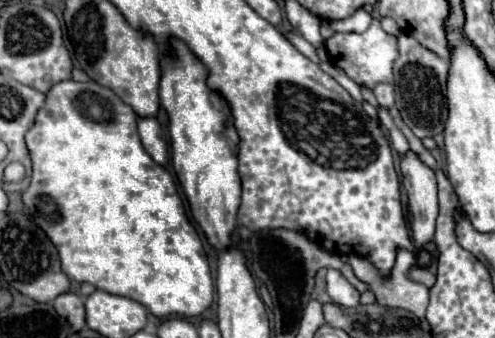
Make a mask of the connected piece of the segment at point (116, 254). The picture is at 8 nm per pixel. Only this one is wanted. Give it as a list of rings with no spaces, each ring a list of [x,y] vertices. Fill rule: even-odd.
[[[65,80],[65,82],[55,84],[51,88],[51,92],[47,94],[45,106],[37,112],[35,126],[27,132],[27,146],[29,146],[31,160],[33,160],[33,178],[31,178],[29,188],[23,192],[23,204],[25,204],[27,212],[31,210],[37,226],[41,226],[45,230],[45,234],[49,234],[51,242],[57,246],[59,258],[61,258],[61,268],[65,270],[65,274],[69,278],[75,278],[77,282],[89,282],[109,294],[133,298],[135,302],[149,308],[149,312],[157,318],[169,318],[169,316],[193,318],[193,316],[201,316],[211,306],[213,280],[211,280],[207,254],[203,250],[203,244],[201,244],[201,238],[199,238],[195,226],[187,218],[187,212],[185,212],[181,196],[177,194],[173,176],[145,152],[145,148],[139,140],[139,132],[137,132],[137,114],[113,90],[109,90],[97,82]]]

